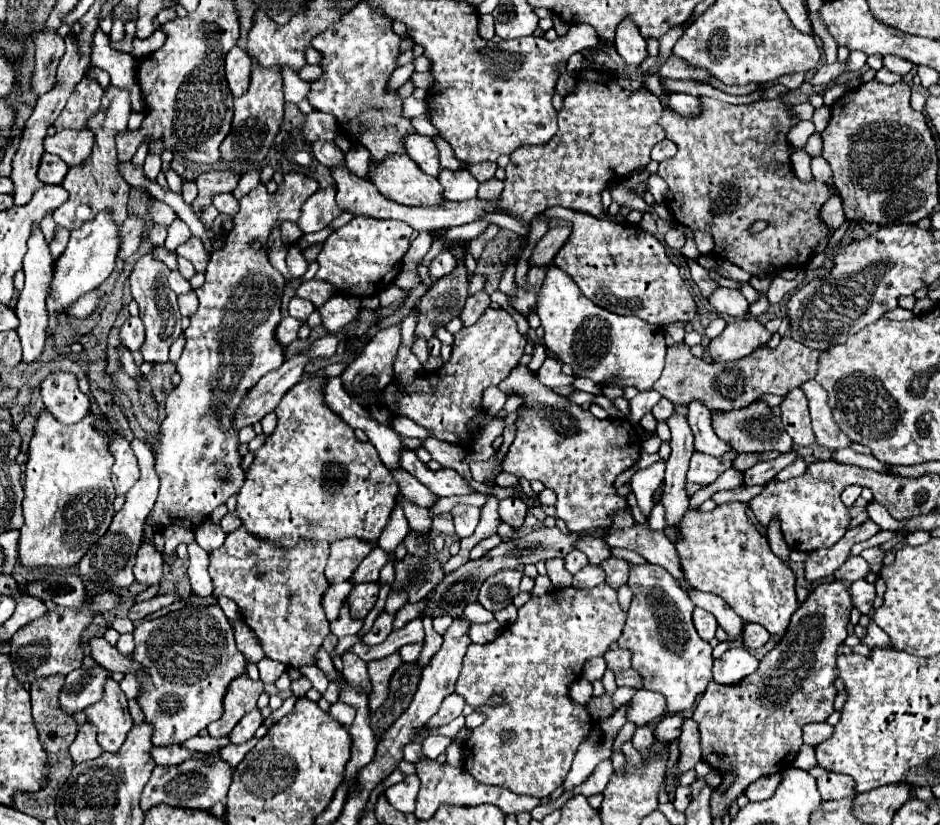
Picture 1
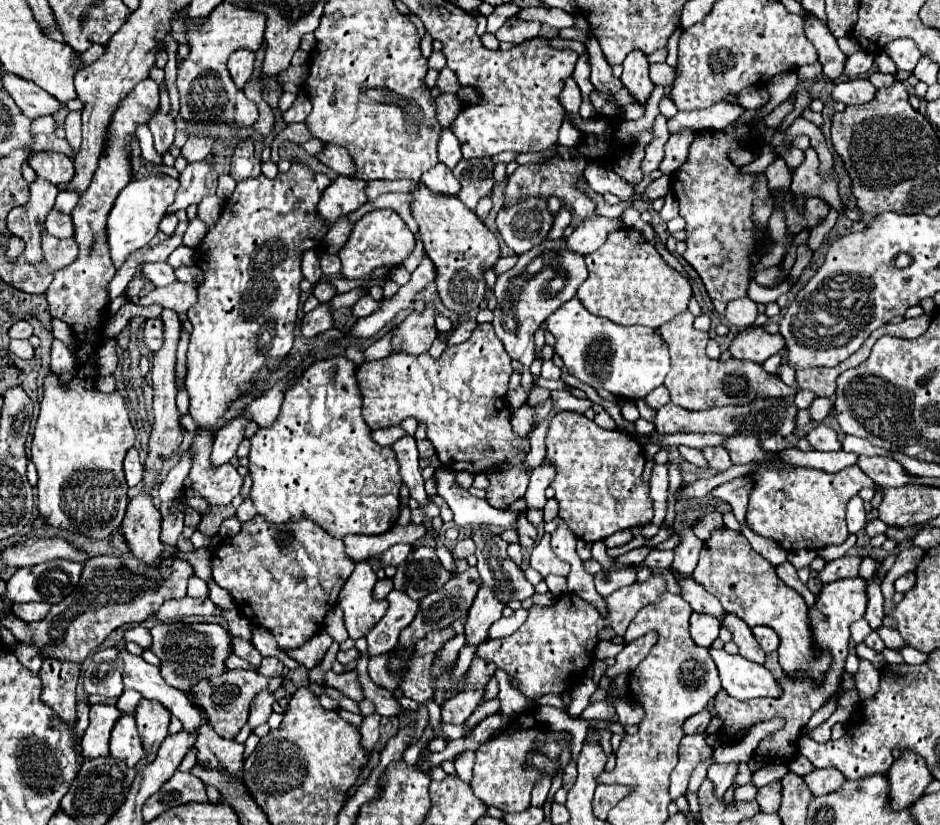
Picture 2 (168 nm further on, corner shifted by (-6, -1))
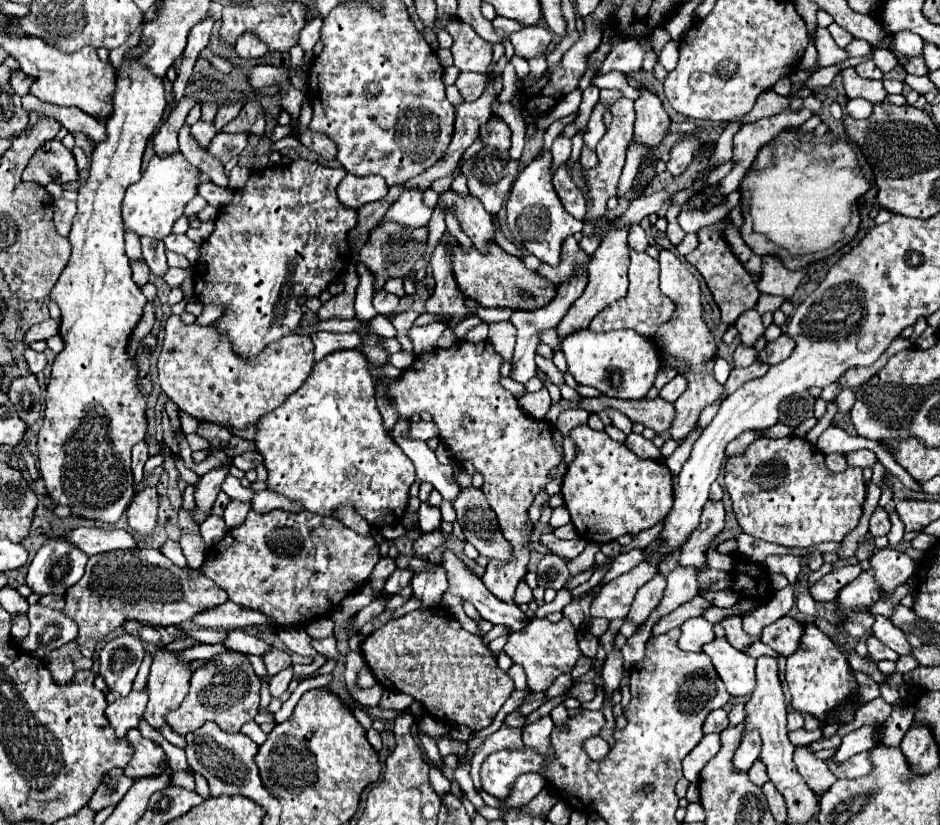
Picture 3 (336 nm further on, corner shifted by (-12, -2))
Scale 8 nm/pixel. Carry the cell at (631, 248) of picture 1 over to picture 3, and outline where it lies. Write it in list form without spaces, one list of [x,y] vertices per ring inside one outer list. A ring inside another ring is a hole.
[[[630,250],[630,268],[628,268],[628,294],[612,304],[608,304],[592,322],[590,322],[590,330],[592,332],[610,332],[610,330],[634,330],[644,338],[652,338],[654,332],[658,330],[660,324],[664,324],[666,320],[670,320],[670,316],[674,314],[674,302],[668,300],[660,288],[658,288],[658,262],[654,258],[650,258],[646,252],[634,252]]]

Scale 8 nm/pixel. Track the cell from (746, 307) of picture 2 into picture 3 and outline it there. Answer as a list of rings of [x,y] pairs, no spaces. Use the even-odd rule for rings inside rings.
[[[748,310],[744,312],[738,322],[736,322],[736,330],[740,334],[740,342],[744,346],[754,346],[756,340],[764,334],[764,326],[762,326],[762,318],[756,310]]]

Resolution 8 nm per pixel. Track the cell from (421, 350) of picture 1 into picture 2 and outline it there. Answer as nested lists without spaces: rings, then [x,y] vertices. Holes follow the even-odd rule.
[[[428,305],[424,313],[410,313],[392,329],[392,353],[428,353],[436,335],[438,329],[434,325],[434,309]]]

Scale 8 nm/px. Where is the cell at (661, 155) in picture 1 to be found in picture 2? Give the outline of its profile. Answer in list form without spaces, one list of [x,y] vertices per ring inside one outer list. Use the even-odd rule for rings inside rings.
[[[682,129],[670,135],[670,139],[664,145],[664,159],[660,163],[660,171],[664,175],[674,175],[674,171],[678,171],[678,167],[686,161],[688,147],[694,137],[696,137],[696,131],[692,129]]]

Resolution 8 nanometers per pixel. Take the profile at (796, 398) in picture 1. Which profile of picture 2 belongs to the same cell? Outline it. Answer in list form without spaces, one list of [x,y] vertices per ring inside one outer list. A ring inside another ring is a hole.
[[[816,397],[812,401],[812,405],[808,407],[808,413],[810,413],[810,419],[814,423],[820,423],[828,417],[828,411],[832,409],[832,399],[822,399],[822,397]]]

